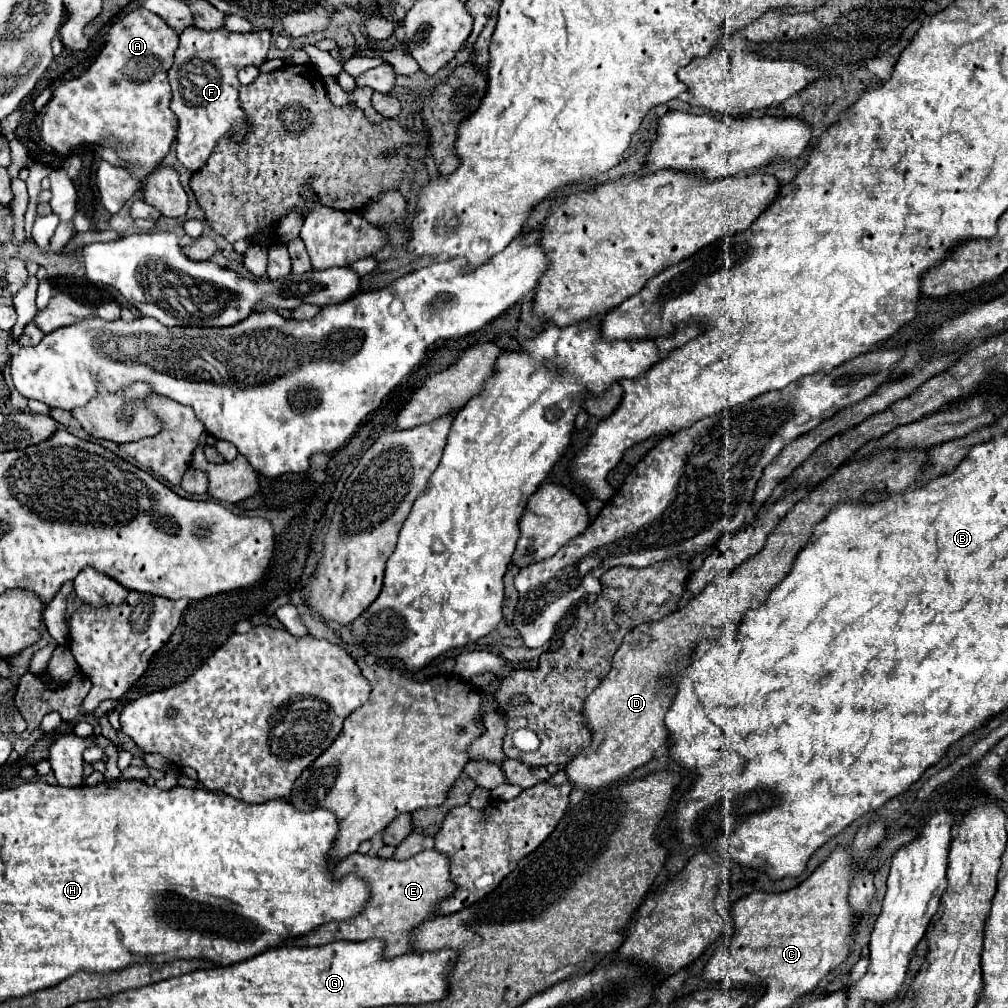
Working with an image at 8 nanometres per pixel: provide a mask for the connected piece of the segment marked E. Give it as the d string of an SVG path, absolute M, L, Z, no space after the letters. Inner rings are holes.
M423 850L409 860L385 860L385 858L371 858L365 854L351 854L343 862L333 868L333 878L343 878L347 874L357 874L369 886L369 900L365 910L349 920L327 922L313 932L309 932L309 944L329 944L335 940L369 940L379 938L385 942L385 958L401 956L409 950L409 930L415 928L419 922L431 916L431 908L441 898L447 898L453 892L449 880L449 860L435 852Z

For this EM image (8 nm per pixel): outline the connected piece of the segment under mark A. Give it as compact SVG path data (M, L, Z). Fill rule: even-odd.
M143 6L119 18L115 24L111 24L105 46L99 52L97 60L79 78L59 84L59 88L53 92L53 98L49 100L43 116L43 140L63 156L68 156L77 147L85 144L111 148L115 150L119 160L125 162L129 174L135 180L143 182L149 172L161 166L177 136L177 118L169 110L171 88L167 82L167 70L173 64L173 52L177 50L177 44L179 36L163 22L163 18L151 14Z

